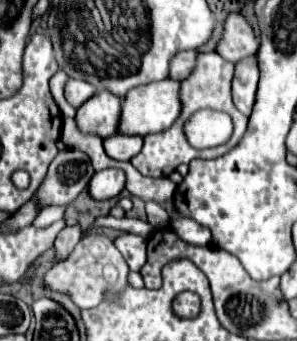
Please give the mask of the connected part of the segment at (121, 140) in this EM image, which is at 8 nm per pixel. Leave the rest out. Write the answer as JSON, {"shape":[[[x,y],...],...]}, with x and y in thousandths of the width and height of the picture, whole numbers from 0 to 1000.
{"shape":[[[380,396],[380,402],[360,402],[347,408],[347,425],[354,425],[354,443],[374,466],[394,466],[394,472],[441,472],[441,460],[461,455],[461,443],[475,443],[475,425],[481,425],[481,408],[475,402],[455,402],[455,396]]]}

